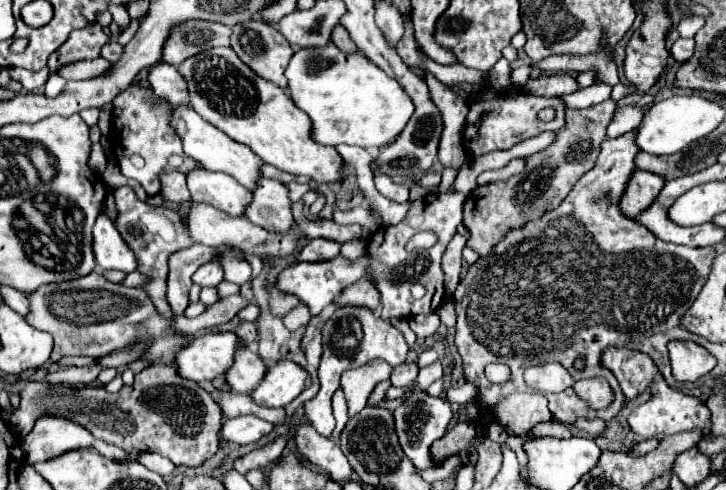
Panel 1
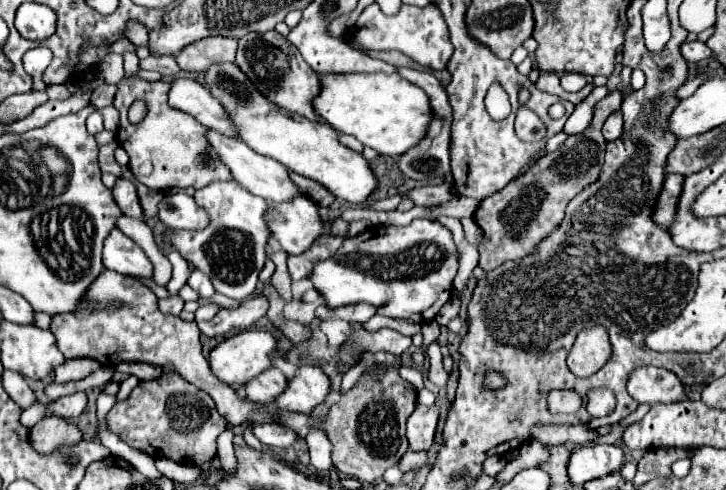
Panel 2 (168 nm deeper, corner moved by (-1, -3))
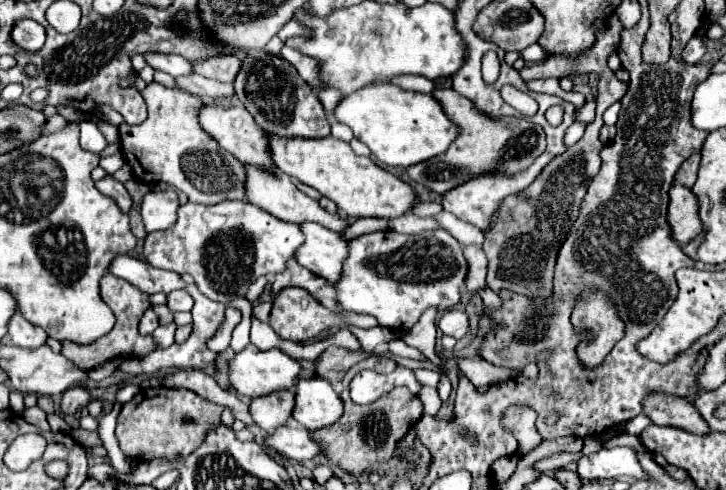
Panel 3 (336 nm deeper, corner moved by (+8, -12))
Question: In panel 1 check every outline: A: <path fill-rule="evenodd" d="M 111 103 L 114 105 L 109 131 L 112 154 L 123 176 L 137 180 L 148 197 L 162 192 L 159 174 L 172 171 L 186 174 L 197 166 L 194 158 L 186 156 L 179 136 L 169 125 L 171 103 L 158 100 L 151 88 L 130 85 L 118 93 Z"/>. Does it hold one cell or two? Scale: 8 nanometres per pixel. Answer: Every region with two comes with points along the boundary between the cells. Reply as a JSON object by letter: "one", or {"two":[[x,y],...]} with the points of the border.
{"A":"one"}

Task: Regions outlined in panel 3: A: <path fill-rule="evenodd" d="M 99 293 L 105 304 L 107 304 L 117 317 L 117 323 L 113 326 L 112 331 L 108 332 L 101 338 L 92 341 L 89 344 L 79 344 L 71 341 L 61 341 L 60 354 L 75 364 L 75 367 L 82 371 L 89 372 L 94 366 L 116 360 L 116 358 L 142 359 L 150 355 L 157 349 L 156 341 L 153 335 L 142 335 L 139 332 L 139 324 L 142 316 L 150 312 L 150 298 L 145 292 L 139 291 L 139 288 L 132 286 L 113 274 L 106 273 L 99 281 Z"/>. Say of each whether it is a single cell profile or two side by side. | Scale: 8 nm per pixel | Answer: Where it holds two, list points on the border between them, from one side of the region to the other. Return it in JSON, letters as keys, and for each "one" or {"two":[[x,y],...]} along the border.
{"A":"one"}

